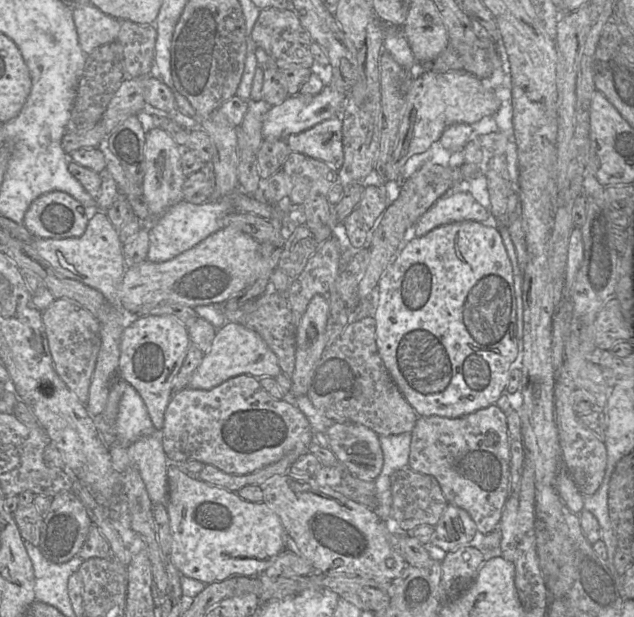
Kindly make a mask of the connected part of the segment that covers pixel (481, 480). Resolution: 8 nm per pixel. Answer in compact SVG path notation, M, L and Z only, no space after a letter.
M492 404L459 418L419 417L411 431L408 467L433 476L448 504L466 510L479 533L491 533L499 528L502 509L511 494L507 414Z

